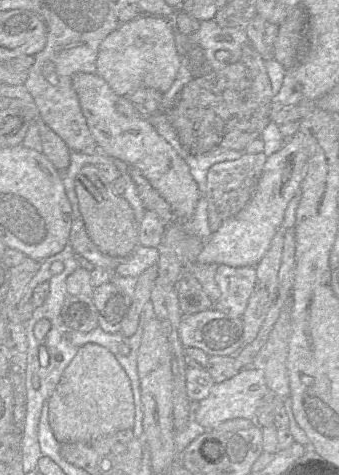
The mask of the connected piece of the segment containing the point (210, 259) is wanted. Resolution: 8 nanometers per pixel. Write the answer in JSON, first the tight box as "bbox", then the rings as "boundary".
{"bbox":[197,132,315,267],"boundary":[[[297,132],[290,143],[269,156],[252,198],[238,214],[227,219],[211,235],[198,255],[197,262],[232,267],[256,266],[269,250],[277,230],[281,227],[289,201],[300,192],[306,165],[314,149],[315,138]]]}

